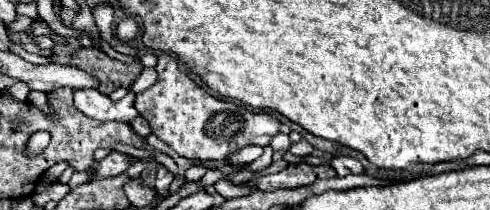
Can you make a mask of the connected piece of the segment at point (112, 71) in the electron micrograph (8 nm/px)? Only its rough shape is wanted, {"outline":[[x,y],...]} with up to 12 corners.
{"outline":[[80,48],[72,66],[96,76],[100,92],[130,88],[142,62],[124,64]]}

